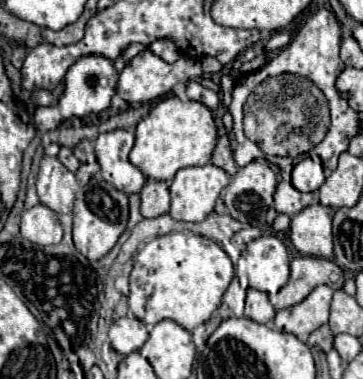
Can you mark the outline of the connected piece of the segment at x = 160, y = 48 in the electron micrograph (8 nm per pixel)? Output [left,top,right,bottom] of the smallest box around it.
[148,39,180,63]

